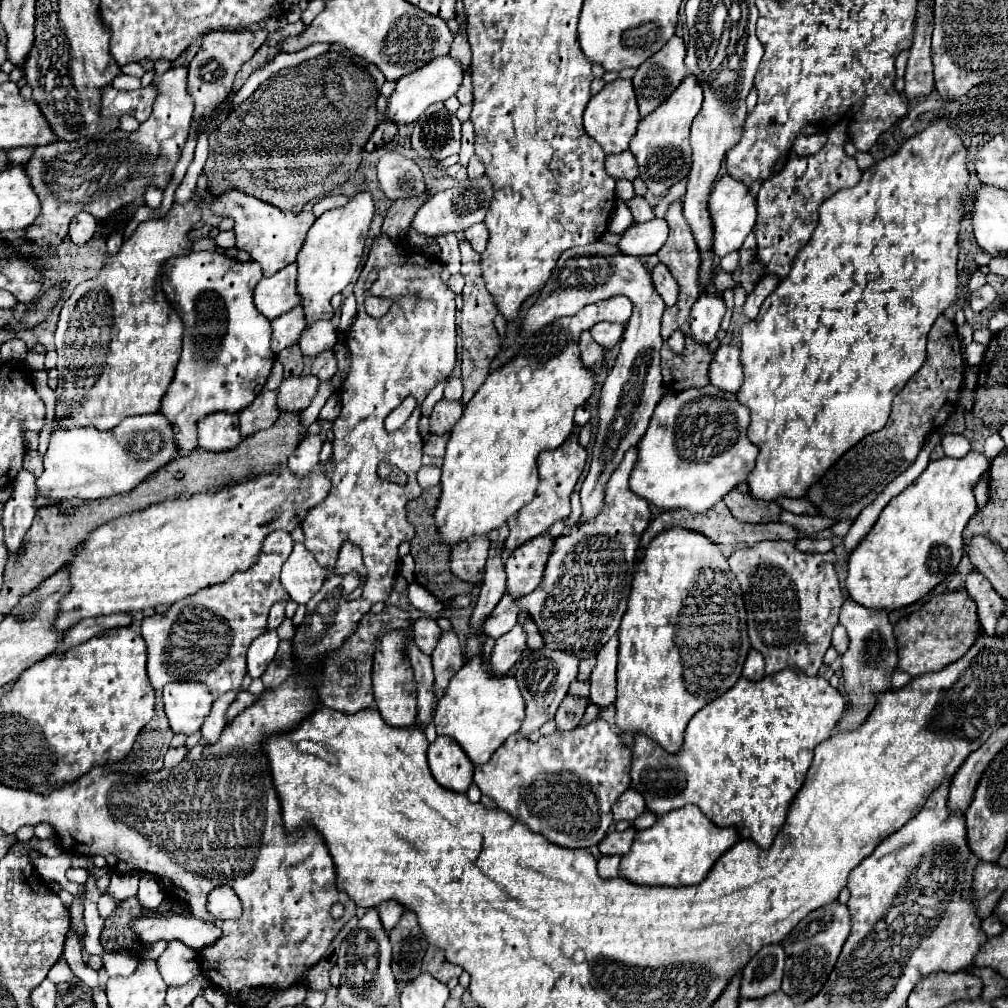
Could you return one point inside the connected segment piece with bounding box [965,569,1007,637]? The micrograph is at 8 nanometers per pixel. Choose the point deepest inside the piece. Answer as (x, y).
(991, 606)

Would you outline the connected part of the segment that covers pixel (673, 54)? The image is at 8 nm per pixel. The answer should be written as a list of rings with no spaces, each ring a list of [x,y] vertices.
[[[679,35],[671,37],[661,51],[639,65],[633,77],[641,117],[655,111],[687,75],[685,43]]]

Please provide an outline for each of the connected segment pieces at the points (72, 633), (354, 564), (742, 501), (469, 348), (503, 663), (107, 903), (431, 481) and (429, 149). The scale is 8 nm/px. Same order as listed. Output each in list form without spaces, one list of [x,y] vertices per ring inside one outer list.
[[[121,613],[121,615],[103,615],[103,617],[97,617],[97,619],[83,619],[81,623],[77,623],[77,627],[69,629],[65,633],[65,639],[61,643],[61,647],[57,651],[65,651],[69,647],[75,647],[87,639],[91,639],[93,635],[99,635],[101,631],[105,629],[111,629],[111,627],[125,627],[125,625],[131,625],[131,613]]]
[[[349,542],[343,543],[336,564],[336,572],[344,575],[350,572],[356,572],[365,577],[367,570],[362,561],[362,553],[360,549]]]
[[[747,483],[737,485],[733,491],[729,491],[729,495],[725,495],[723,501],[733,513],[733,517],[743,523],[759,523],[763,519],[777,521],[781,515],[781,507],[777,503],[751,499],[747,493]]]
[[[467,239],[459,241],[461,249],[461,275],[465,279],[465,289],[463,289],[463,311],[461,311],[461,333],[463,333],[463,353],[461,353],[461,369],[463,369],[463,397],[461,403],[467,405],[473,395],[479,391],[479,387],[485,383],[489,375],[489,367],[497,353],[501,351],[499,335],[495,331],[493,319],[497,315],[497,307],[493,303],[493,297],[489,295],[483,275],[481,275],[481,255],[469,247]]]
[[[517,623],[509,633],[505,633],[503,637],[499,637],[495,641],[491,659],[489,659],[489,667],[495,675],[505,675],[521,657],[521,653],[525,651],[525,641],[527,635],[523,631],[523,627]]]
[[[101,895],[101,899],[99,899],[99,903],[97,903],[97,907],[99,907],[99,913],[101,913],[101,917],[107,917],[107,915],[111,915],[113,911],[115,911],[115,901],[113,901],[113,897],[111,895]]]
[[[423,465],[419,469],[419,473],[417,473],[417,481],[419,481],[421,489],[439,485],[439,481],[441,481],[441,469],[439,467],[427,467],[427,465]]]
[[[441,109],[429,117],[421,117],[415,123],[411,135],[411,149],[421,157],[445,159],[459,153],[461,147],[461,121],[447,109]]]

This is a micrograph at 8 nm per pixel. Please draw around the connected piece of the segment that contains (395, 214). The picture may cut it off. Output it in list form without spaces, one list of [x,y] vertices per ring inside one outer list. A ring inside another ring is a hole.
[[[429,189],[425,191],[425,195],[417,197],[417,199],[403,199],[403,201],[395,201],[383,221],[383,233],[391,235],[395,241],[399,237],[399,229],[403,229],[403,223],[411,223],[417,209],[427,201],[429,197]]]

